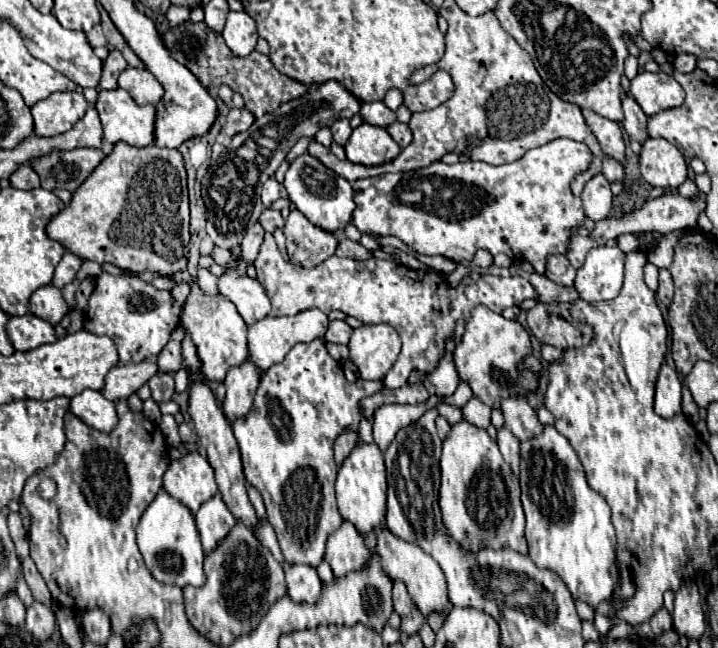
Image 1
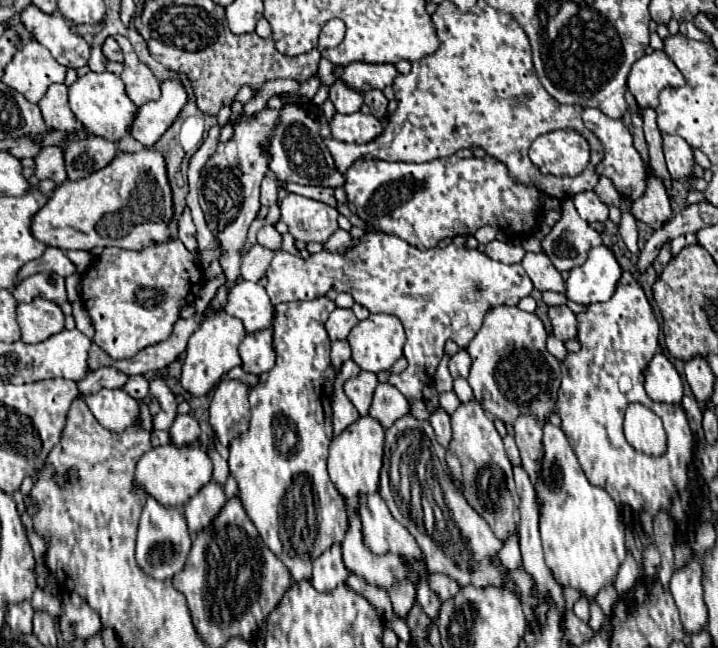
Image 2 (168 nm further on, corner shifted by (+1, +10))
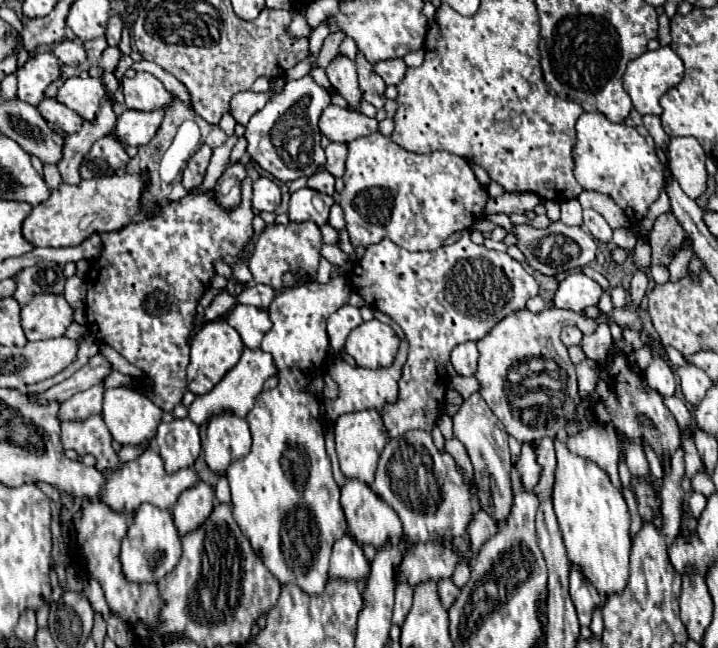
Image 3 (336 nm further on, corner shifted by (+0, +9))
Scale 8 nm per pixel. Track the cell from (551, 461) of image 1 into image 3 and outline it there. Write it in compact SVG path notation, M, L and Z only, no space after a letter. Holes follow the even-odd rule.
M554 438L554 446L556 446L556 458L558 458L556 484L554 484L554 510L558 516L558 526L566 546L568 562L570 566L580 568L582 576L598 590L600 596L620 594L620 590L624 590L628 582L628 556L630 556L630 544L632 544L628 536L630 518L628 518L626 502L622 494L612 486L608 474L596 462L572 454L560 438Z

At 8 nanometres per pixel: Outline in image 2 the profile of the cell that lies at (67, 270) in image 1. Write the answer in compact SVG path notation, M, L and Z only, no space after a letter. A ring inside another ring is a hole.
M47 247L45 253L35 259L29 261L27 265L23 265L23 269L19 269L17 273L17 283L21 283L25 277L33 275L33 273L41 273L41 271L55 271L61 277L69 277L69 275L77 275L77 267L65 257L65 253L57 247Z

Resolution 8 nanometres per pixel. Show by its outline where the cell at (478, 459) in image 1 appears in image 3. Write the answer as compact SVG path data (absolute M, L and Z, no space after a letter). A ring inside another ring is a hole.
M476 392L468 400L462 402L460 410L454 414L454 436L466 446L468 456L474 466L474 486L478 504L482 510L486 510L498 524L504 524L504 520L510 514L512 508L512 480L510 480L510 450L508 450L508 432L504 430L502 422L492 414L484 398Z

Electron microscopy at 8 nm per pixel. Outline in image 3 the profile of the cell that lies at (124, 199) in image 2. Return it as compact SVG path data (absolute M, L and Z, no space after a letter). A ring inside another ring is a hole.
M142 170L136 174L114 172L112 176L82 180L78 184L60 184L56 190L52 190L46 202L34 206L30 216L24 220L22 234L34 246L68 248L80 246L92 234L120 232L128 224L136 222L148 182L150 176L146 170Z

